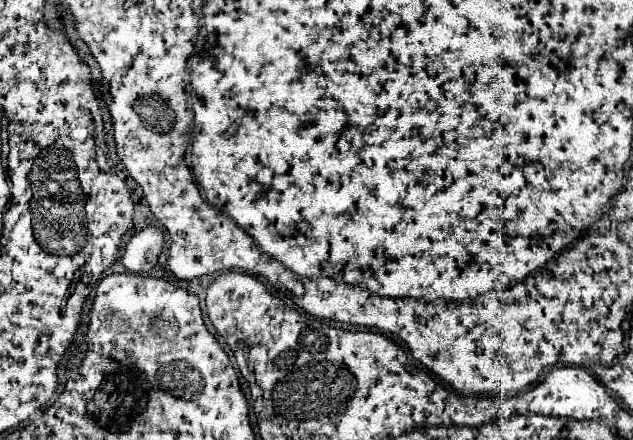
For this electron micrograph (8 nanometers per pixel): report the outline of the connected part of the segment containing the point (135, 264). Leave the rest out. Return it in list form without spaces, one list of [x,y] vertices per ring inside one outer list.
[[[146,226],[130,236],[122,248],[120,262],[128,272],[148,274],[158,262],[158,256],[166,244],[164,232],[152,226]]]

